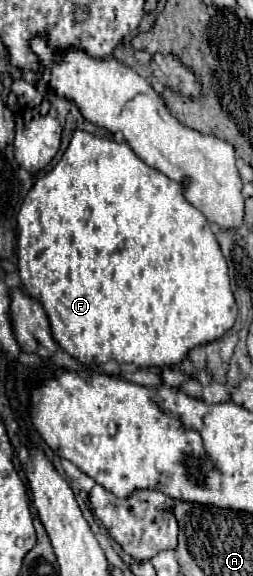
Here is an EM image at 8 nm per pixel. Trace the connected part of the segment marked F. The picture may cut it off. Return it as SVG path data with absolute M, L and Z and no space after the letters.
M75 130L71 144L65 150L63 158L57 162L57 166L45 176L41 176L33 184L29 194L25 196L23 206L17 214L17 230L19 230L19 264L17 266L19 266L19 276L25 286L25 292L37 298L39 304L43 306L57 344L81 364L101 366L113 358L119 364L135 364L137 368L151 368L151 366L173 368L173 366L179 366L193 348L219 340L235 324L237 306L235 306L231 284L229 284L227 262L221 254L217 238L211 232L205 216L183 198L181 184L169 180L165 174L157 172L155 168L149 168L143 160L135 156L135 152L125 142L119 144L109 138L97 138L89 132Z

